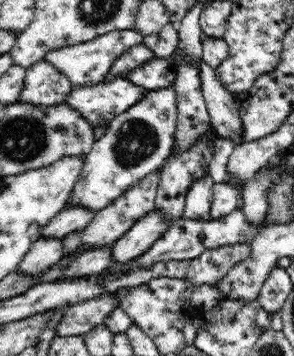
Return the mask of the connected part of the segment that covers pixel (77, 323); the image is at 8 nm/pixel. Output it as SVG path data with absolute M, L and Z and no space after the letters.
M106 292L97 298L67 306L63 318L55 326L55 337L81 337L87 334L94 326L104 324L105 316L119 304L113 293Z

